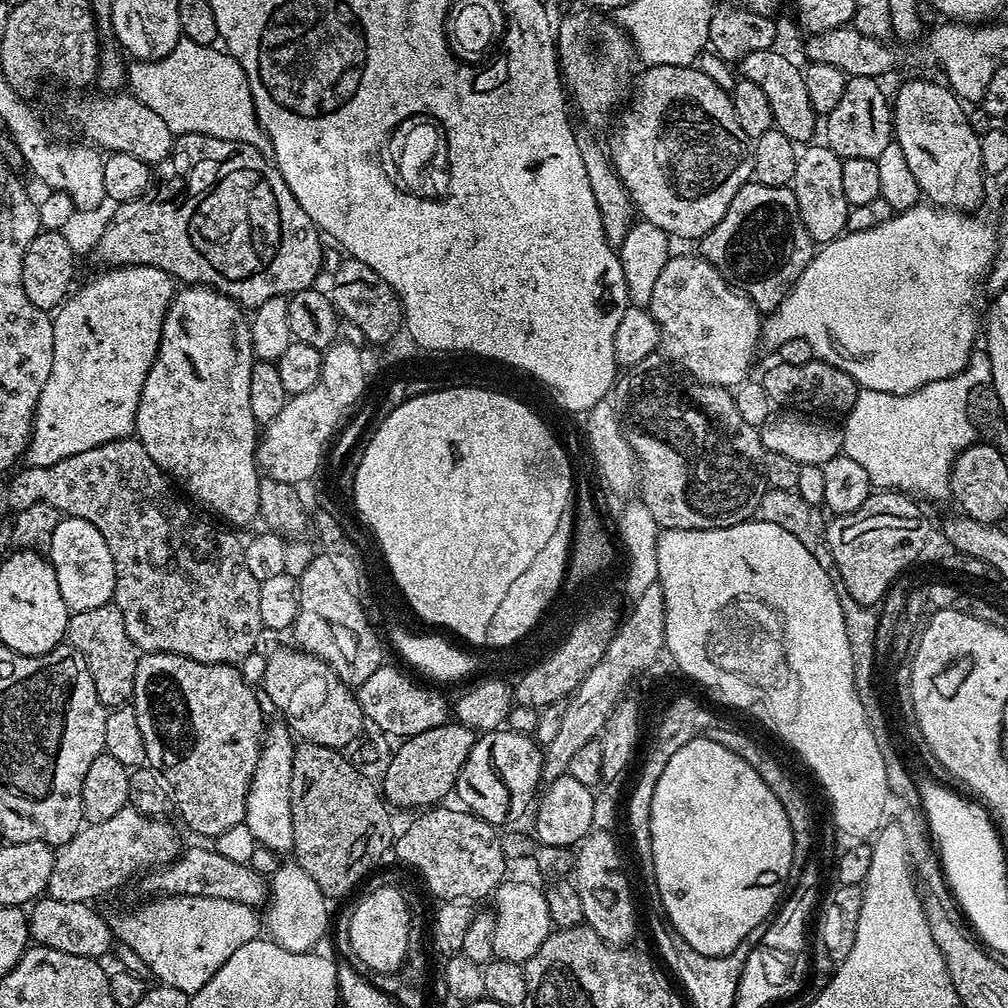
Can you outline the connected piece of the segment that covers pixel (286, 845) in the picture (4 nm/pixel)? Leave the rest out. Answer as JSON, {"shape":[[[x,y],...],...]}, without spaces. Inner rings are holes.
{"shape":[[[277,722],[269,723],[266,728],[266,735],[262,740],[258,766],[254,770],[254,778],[250,782],[248,797],[244,803],[244,823],[243,827],[248,828],[250,835],[256,839],[255,843],[266,847],[277,854],[291,853],[292,843],[294,842],[294,822],[292,821],[292,767],[294,766],[294,754],[297,745],[294,741],[294,733],[287,724]]]}

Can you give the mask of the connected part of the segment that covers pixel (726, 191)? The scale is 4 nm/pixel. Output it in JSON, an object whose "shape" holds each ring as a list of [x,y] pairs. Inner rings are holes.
{"shape":[[[654,64],[645,69],[640,85],[639,80],[635,85],[632,105],[630,100],[623,109],[621,128],[612,140],[611,161],[635,204],[635,211],[643,219],[658,226],[658,230],[668,233],[669,237],[699,242],[718,226],[718,222],[722,222],[726,210],[730,210],[730,202],[734,202],[734,194],[753,179],[754,140],[742,130],[734,115],[730,92],[720,88],[696,66],[683,68]]]}

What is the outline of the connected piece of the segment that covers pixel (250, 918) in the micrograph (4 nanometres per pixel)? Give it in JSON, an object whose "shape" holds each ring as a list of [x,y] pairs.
{"shape":[[[160,896],[152,898],[149,904],[141,906],[137,912],[120,912],[111,917],[113,937],[119,943],[130,946],[138,958],[142,958],[144,968],[157,976],[160,984],[177,988],[189,994],[202,990],[218,970],[246,942],[257,939],[262,932],[262,920],[257,909],[242,902],[230,902],[226,898],[206,898],[205,896]]]}

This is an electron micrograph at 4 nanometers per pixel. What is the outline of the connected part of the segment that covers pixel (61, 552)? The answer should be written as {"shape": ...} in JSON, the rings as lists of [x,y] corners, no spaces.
{"shape":[[[64,516],[52,526],[52,535],[46,541],[46,555],[52,561],[52,569],[58,578],[58,590],[62,590],[62,602],[66,602],[69,613],[82,610],[94,610],[94,606],[109,603],[116,595],[116,567],[110,554],[110,546],[106,546],[106,538],[98,534],[90,522],[82,518]]]}

